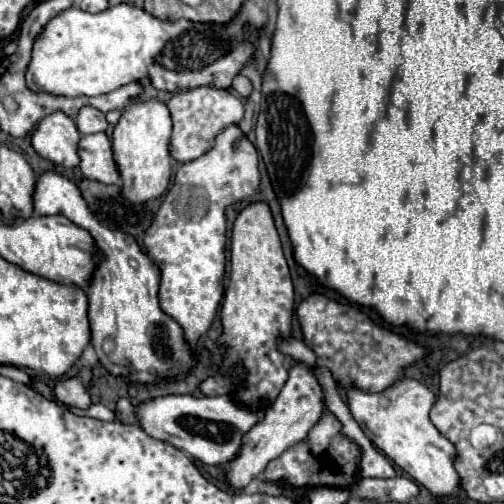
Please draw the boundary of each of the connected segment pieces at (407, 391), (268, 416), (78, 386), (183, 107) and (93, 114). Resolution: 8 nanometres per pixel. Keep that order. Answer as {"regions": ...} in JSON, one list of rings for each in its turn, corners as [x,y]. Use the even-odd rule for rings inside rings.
{"regions":[[[[399,379],[381,393],[365,393],[357,387],[347,389],[347,407],[369,441],[433,495],[453,495],[461,487],[453,467],[455,447],[429,421],[433,403],[435,395],[415,379]]],[[[297,363],[289,371],[289,379],[287,379],[285,387],[281,389],[277,401],[271,407],[267,407],[265,417],[245,433],[237,457],[225,465],[227,481],[233,487],[237,487],[239,491],[245,489],[267,467],[269,461],[277,459],[291,445],[303,441],[307,437],[309,429],[319,421],[319,417],[325,409],[323,399],[325,399],[325,395],[321,391],[321,385],[317,383],[315,375],[303,363]]],[[[65,379],[55,385],[55,397],[67,405],[77,409],[87,409],[91,405],[91,397],[85,389],[85,385],[79,379]]],[[[197,87],[189,91],[179,91],[167,103],[173,117],[173,137],[171,137],[171,157],[179,163],[193,161],[205,155],[213,145],[217,133],[229,125],[239,125],[243,119],[243,103],[227,89]]],[[[83,107],[83,109],[79,111],[79,117],[77,117],[77,129],[79,129],[83,135],[107,131],[107,127],[109,127],[109,123],[107,123],[105,115],[103,115],[99,109]]]]}

